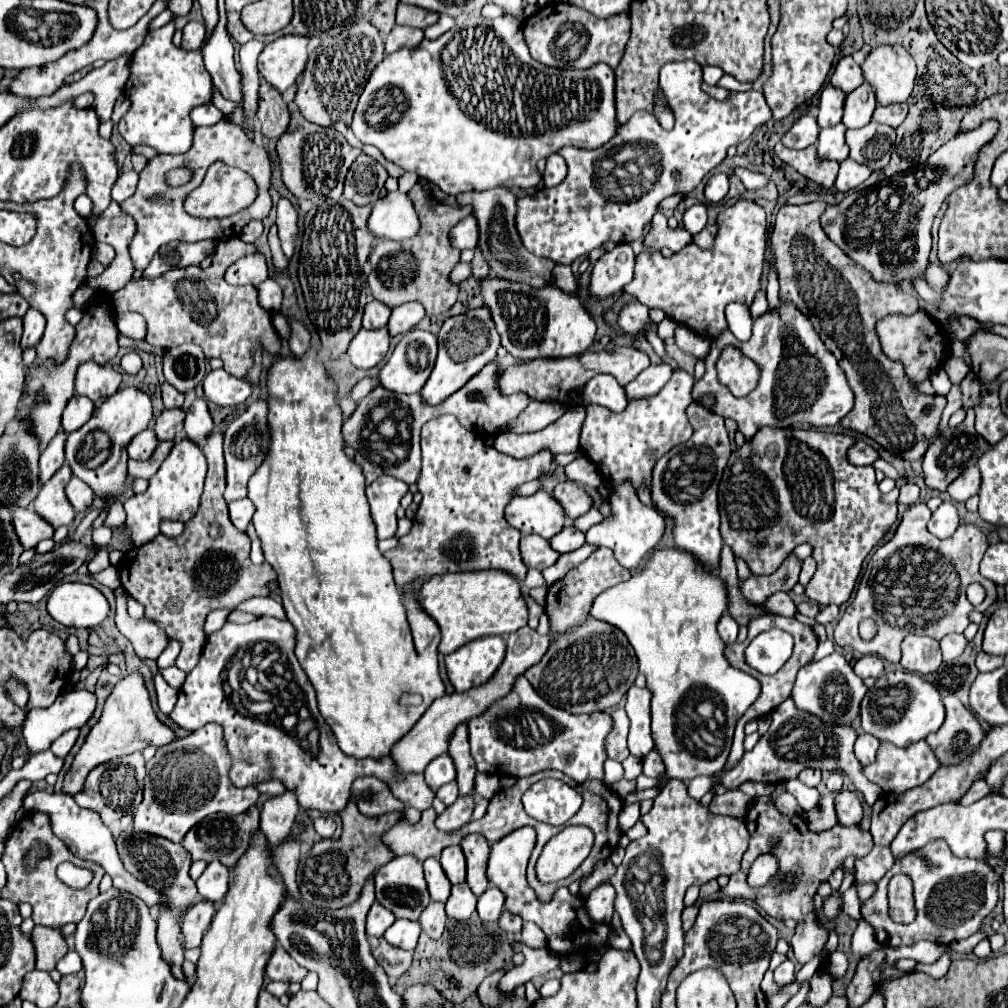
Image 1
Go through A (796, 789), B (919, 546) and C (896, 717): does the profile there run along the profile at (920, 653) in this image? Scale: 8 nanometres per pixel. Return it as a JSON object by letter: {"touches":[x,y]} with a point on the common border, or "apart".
{"A":"apart","B":{"touches":[915,634]},"C":{"touches":[911,672]}}

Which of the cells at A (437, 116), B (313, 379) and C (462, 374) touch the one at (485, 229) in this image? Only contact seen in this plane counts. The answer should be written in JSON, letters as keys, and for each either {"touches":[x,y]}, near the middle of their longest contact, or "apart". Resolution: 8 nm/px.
{"A":{"touches":[487,189]},"B":"apart","C":"apart"}

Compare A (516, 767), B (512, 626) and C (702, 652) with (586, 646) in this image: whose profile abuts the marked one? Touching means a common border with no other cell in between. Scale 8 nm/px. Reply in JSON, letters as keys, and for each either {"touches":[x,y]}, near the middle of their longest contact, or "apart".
{"A":{"touches":[559,707]},"B":"apart","C":{"touches":[614,625]}}

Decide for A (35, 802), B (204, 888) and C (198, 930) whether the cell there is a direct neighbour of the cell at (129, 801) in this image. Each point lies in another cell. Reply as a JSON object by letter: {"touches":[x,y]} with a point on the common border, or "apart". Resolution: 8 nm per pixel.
{"A":{"touches":[91,810]},"B":"apart","C":"apart"}

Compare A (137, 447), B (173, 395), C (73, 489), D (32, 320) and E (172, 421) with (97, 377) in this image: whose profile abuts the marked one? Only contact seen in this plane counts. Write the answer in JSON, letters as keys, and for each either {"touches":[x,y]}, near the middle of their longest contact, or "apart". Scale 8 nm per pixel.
{"A":"apart","B":"apart","C":"apart","D":"apart","E":"apart"}

